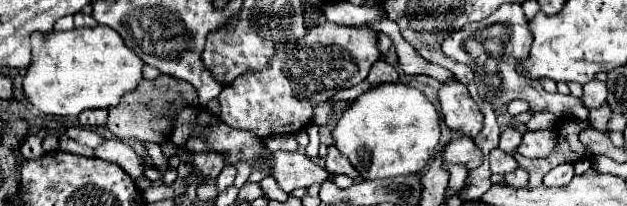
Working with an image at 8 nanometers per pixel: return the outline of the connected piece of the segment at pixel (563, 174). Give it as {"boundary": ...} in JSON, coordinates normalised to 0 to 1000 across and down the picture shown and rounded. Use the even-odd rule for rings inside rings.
{"boundary":[[[898,791],[898,801],[888,801],[876,830],[876,850],[869,850],[866,888],[869,898],[901,898],[914,869],[914,801],[911,791]]]}

